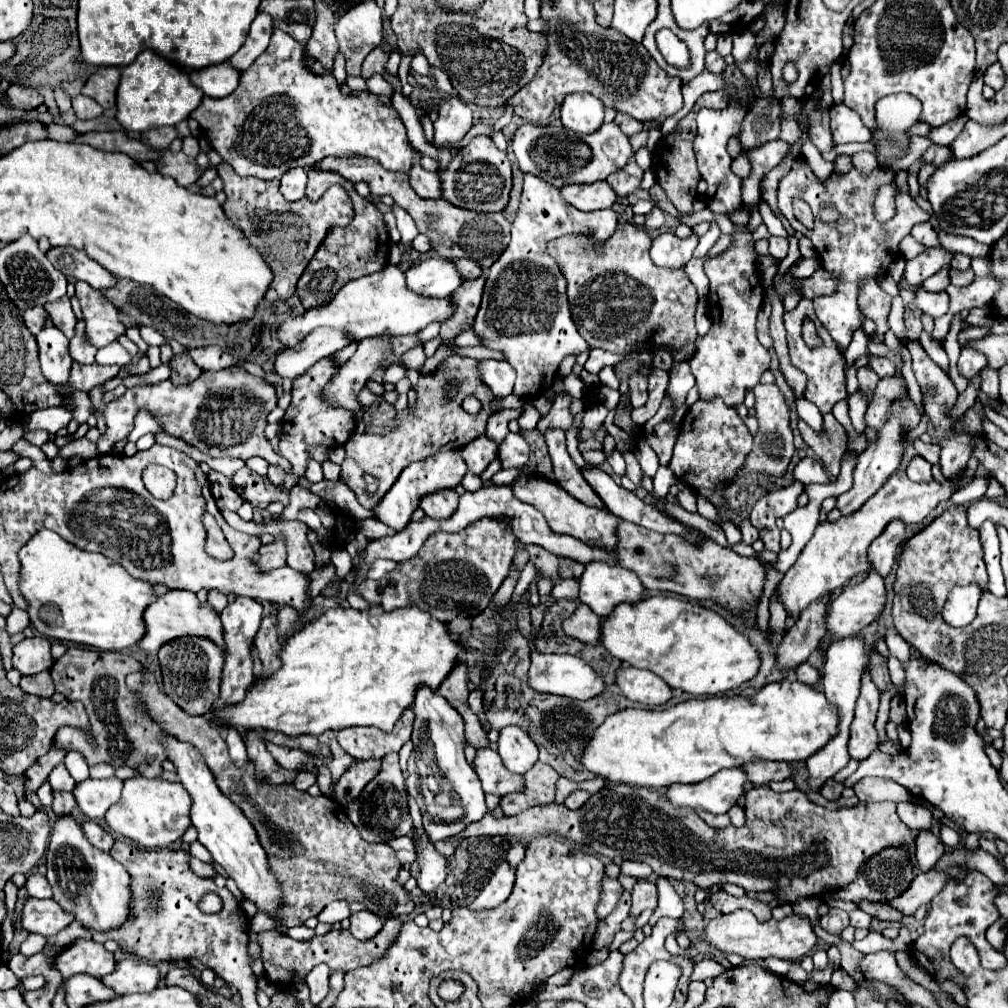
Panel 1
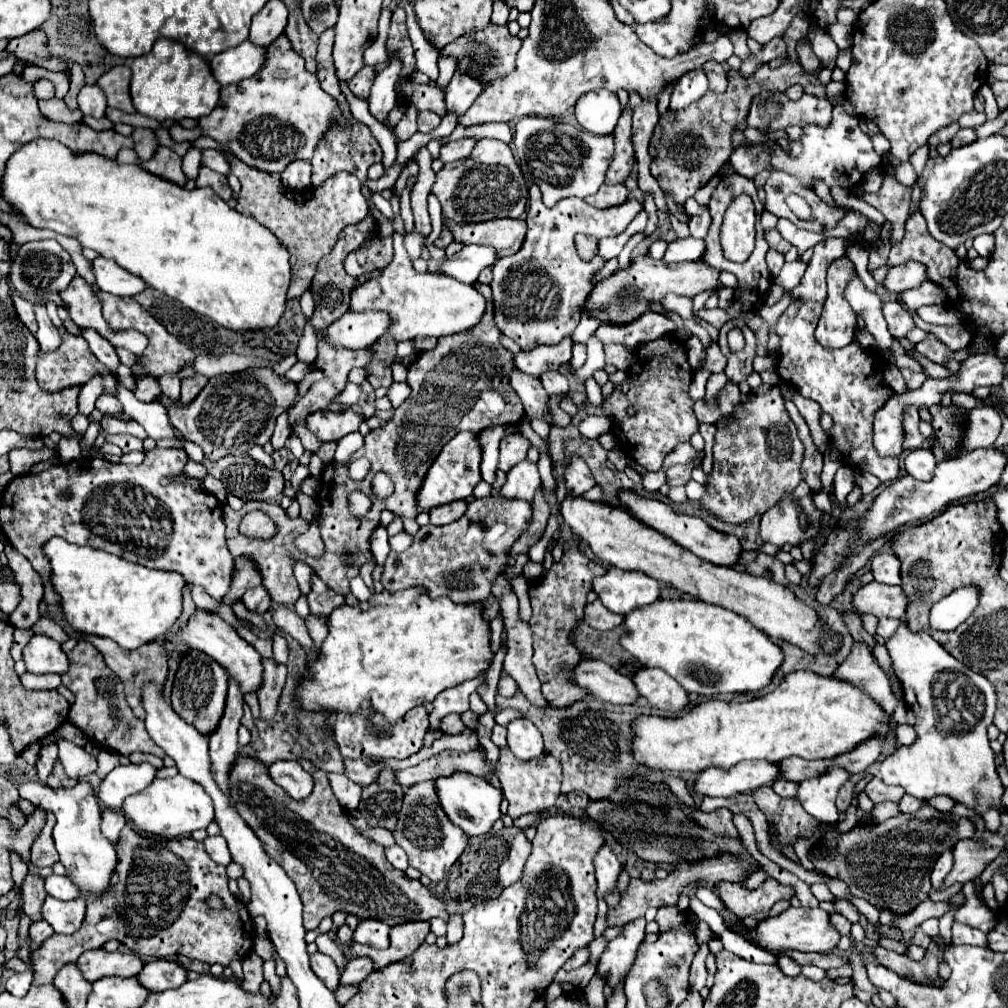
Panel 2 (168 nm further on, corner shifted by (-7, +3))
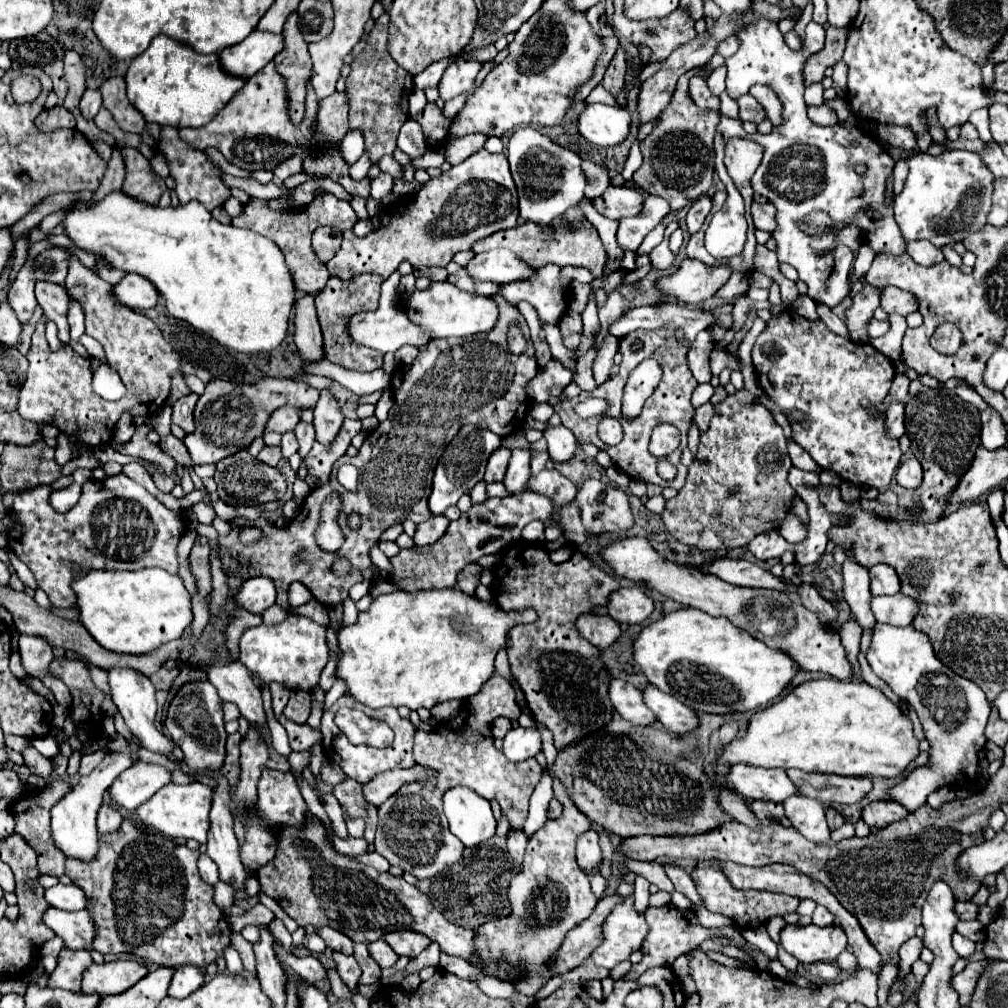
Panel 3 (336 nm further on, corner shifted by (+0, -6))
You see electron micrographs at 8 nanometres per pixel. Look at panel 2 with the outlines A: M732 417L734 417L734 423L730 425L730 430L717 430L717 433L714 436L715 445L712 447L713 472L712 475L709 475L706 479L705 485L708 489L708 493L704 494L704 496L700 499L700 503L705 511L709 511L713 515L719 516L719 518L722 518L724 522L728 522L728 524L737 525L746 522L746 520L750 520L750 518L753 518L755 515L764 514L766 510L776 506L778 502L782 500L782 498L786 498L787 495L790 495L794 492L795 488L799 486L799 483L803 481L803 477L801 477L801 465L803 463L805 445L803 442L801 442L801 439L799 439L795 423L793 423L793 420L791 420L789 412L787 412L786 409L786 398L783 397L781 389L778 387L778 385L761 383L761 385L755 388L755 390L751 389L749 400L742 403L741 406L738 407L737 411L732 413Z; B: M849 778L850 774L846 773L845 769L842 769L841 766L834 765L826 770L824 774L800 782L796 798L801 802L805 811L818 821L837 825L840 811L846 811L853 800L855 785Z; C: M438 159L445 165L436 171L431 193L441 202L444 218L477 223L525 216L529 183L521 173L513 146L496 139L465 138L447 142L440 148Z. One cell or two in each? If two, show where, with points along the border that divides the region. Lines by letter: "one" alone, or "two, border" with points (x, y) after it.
A: one
B: two, border (849, 780), (836, 793), (835, 804), (839, 811)
C: two, border (477, 139), (466, 158), (456, 159), (445, 164)

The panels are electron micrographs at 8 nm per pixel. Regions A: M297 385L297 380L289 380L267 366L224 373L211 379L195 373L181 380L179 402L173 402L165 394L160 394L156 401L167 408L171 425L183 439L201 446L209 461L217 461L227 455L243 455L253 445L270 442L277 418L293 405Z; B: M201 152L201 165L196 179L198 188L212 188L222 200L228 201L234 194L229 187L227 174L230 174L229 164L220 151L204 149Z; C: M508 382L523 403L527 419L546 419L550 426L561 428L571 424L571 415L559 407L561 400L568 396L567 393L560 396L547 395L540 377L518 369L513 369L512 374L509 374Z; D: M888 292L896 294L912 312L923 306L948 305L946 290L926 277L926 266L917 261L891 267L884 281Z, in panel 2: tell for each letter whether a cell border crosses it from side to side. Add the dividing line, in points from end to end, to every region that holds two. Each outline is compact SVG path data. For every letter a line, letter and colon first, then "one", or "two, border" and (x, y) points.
A: two, border (209, 378), (190, 401), (186, 404), (180, 402)
B: two, border (200, 166), (209, 167), (226, 177)
C: two, border (551, 396), (547, 401), (547, 409), (554, 424)
D: two, border (927, 280), (917, 286), (903, 290), (899, 295)

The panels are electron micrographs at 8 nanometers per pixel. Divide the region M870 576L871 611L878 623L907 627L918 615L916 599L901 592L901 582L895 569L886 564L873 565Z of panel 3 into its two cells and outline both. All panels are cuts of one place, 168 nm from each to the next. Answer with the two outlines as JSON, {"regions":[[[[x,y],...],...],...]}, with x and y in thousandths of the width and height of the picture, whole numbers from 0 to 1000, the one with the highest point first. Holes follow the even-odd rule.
{"regions":[[[[879,560],[866,561],[861,564],[865,591],[884,591],[894,587],[894,577],[888,564]]],[[[891,587],[884,591],[866,591],[864,606],[871,618],[900,622],[911,610],[912,600],[906,592]]]]}

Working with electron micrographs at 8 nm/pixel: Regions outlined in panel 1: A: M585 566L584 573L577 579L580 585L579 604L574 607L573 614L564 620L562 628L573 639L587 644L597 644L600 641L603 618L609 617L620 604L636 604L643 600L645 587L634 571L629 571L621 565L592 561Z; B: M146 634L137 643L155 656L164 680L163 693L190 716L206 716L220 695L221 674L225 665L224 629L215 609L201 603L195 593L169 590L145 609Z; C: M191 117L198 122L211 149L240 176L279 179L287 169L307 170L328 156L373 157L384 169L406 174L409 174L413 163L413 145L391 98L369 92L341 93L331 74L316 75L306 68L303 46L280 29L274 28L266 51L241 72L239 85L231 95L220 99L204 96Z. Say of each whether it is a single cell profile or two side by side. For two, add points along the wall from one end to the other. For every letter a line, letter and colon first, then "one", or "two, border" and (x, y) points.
A: two, border (579, 603), (587, 604), (602, 618)
B: two, border (223, 653), (209, 639), (200, 636), (182, 636), (165, 643), (156, 652), (155, 656)
C: one

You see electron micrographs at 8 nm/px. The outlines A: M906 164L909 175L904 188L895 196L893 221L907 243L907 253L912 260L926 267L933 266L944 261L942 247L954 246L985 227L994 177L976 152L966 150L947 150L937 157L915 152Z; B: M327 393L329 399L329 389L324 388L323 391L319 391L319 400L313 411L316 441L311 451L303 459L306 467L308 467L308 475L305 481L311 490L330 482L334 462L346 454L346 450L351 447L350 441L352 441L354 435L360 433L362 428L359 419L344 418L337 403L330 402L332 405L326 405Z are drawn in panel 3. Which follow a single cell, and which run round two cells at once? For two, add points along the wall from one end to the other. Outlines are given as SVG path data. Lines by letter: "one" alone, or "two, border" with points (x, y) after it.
A: two, border (907, 244), (912, 240), (925, 239), (940, 248)
B: two, border (344, 418), (337, 434), (328, 445), (315, 442)

